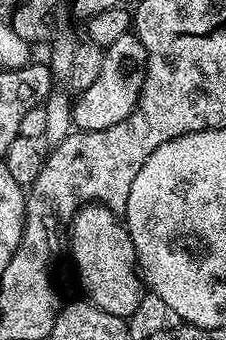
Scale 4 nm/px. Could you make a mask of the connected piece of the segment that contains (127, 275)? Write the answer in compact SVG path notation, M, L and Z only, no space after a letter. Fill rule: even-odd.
M96 203L81 206L68 226L69 253L77 268L77 277L85 288L84 296L103 311L128 319L139 299L146 295L146 288L137 268L137 252L124 220L112 209Z

